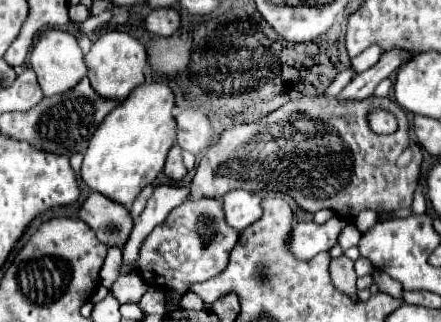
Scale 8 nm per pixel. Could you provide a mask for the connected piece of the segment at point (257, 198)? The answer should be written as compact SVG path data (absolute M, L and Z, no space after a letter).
M234 189L222 197L224 213L230 227L242 231L262 217L262 195L246 189Z

